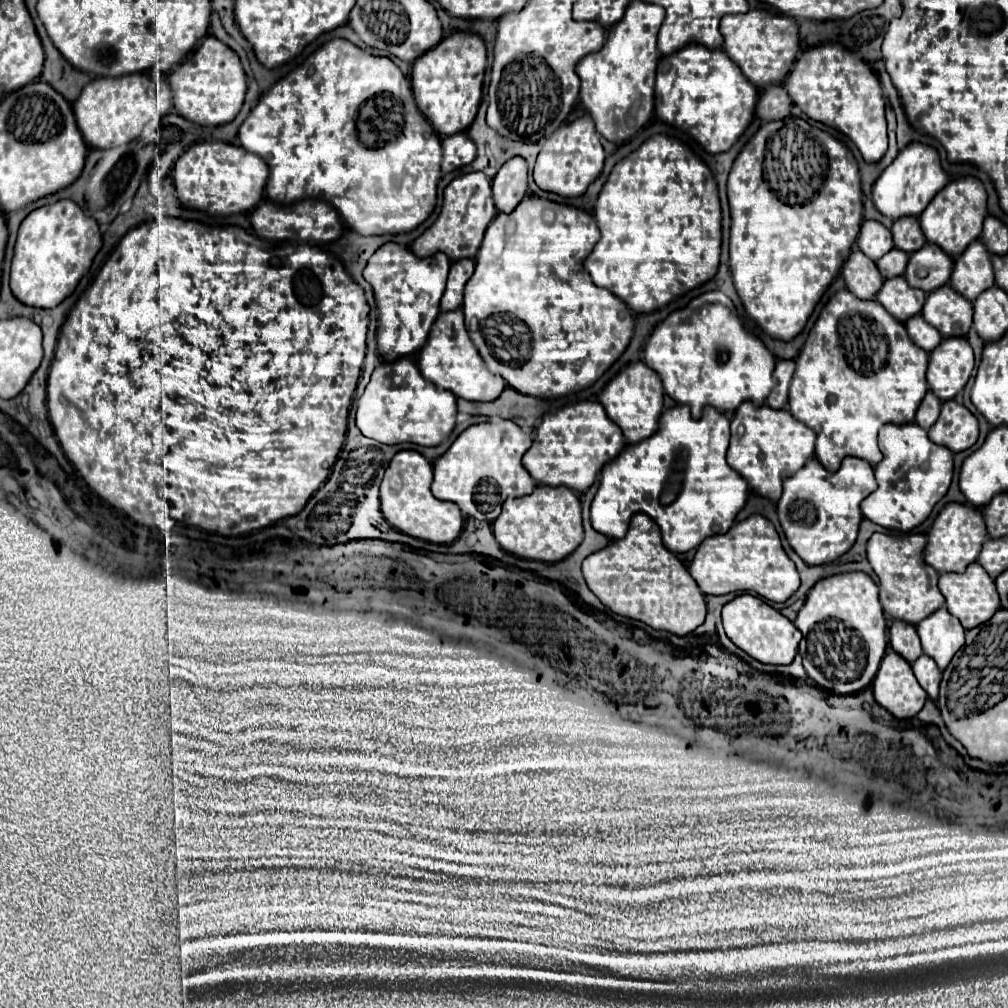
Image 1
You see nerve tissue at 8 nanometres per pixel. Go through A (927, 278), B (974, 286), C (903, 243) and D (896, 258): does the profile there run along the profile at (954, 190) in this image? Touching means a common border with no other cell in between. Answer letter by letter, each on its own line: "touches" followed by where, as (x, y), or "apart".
A: touches (942, 248)
B: touches (965, 248)
C: touches (921, 230)
D: apart

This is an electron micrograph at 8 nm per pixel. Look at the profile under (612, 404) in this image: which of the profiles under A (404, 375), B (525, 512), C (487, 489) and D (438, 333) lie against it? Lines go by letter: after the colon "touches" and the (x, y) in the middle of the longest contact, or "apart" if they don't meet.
A: apart
B: apart
C: apart
D: apart

